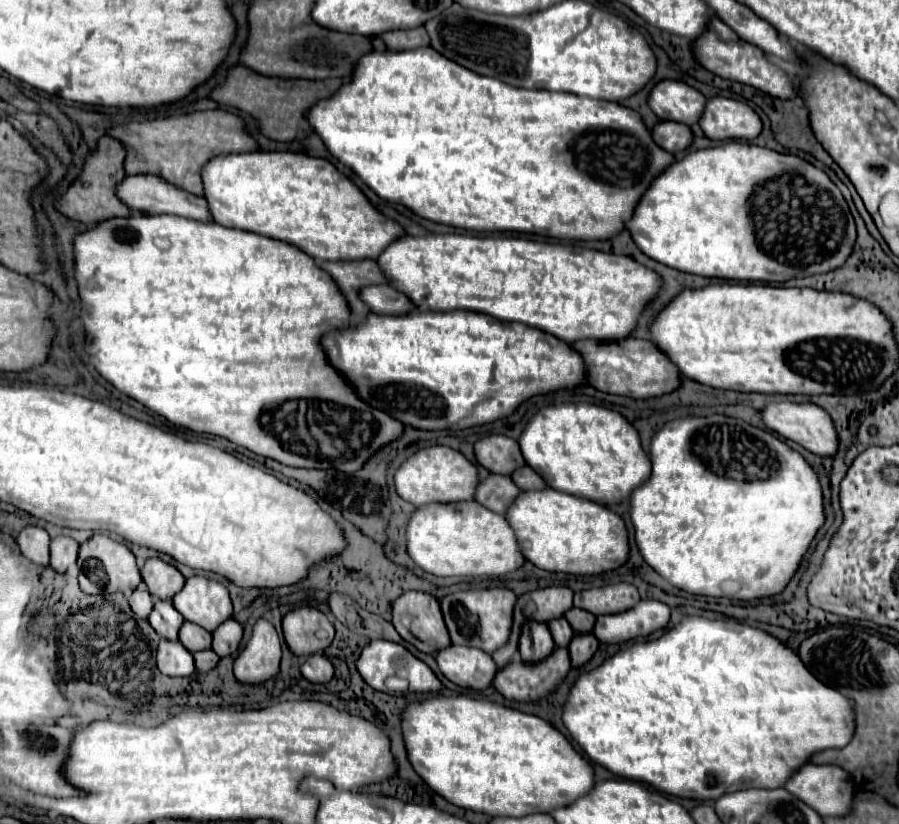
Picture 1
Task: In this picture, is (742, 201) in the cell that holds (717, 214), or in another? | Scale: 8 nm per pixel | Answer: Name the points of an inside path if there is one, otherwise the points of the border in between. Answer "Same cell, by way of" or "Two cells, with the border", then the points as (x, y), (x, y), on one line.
Same cell, by way of (729, 209)

